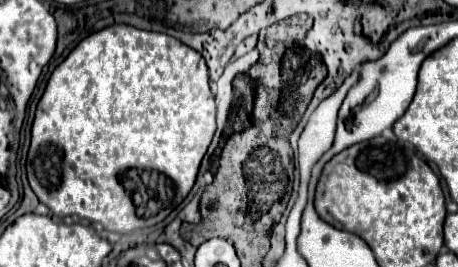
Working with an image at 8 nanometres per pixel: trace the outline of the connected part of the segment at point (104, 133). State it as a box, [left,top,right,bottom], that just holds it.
[27,25,215,233]

